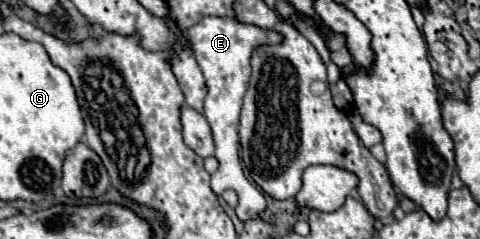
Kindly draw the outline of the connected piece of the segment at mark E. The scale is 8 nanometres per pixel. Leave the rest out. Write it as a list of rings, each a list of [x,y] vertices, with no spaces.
[[[205,16],[199,24],[191,26],[187,30],[189,40],[193,44],[195,60],[205,76],[207,82],[207,98],[205,98],[205,118],[213,130],[215,140],[215,158],[219,160],[219,170],[211,176],[211,190],[221,196],[223,190],[231,188],[239,196],[239,204],[235,208],[241,222],[247,222],[249,218],[259,218],[267,210],[267,200],[263,192],[251,184],[241,166],[239,158],[239,114],[245,90],[249,88],[249,76],[251,76],[251,54],[257,46],[271,46],[281,44],[283,38],[277,30],[265,30],[255,24],[237,22],[237,18],[225,18],[225,16]]]

